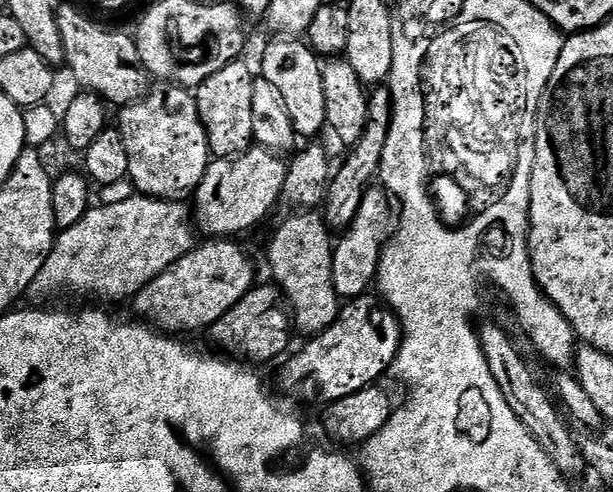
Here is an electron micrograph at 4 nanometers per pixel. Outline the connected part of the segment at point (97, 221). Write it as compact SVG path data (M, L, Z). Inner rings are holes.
M142 194L117 202L102 203L89 208L76 226L62 229L55 239L53 250L42 267L42 274L34 283L36 291L46 288L49 292L69 291L73 294L97 296L105 300L121 300L134 297L153 278L167 271L173 262L179 261L195 246L193 241L193 216L190 207L180 201L157 200Z

